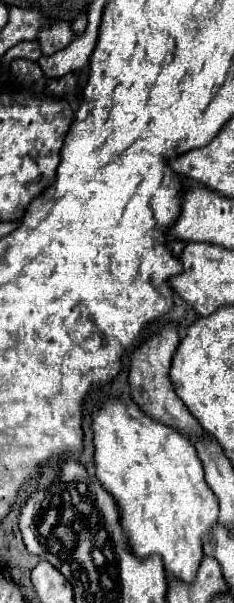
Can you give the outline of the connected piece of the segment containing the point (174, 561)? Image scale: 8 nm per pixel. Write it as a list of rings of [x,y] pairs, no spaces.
[[[108,399],[94,413],[94,465],[96,479],[112,495],[120,511],[122,531],[132,553],[140,559],[160,555],[168,579],[194,583],[196,571],[204,559],[204,537],[218,523],[218,499],[204,479],[204,467],[196,455],[196,447],[172,427],[146,419],[138,405],[124,405],[120,399]]]

